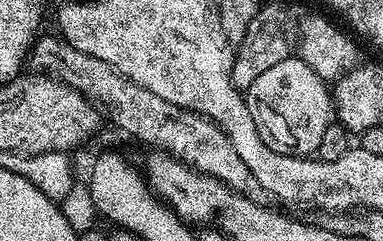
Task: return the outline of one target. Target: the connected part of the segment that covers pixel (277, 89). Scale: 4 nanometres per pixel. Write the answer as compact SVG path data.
M297 57L282 59L272 65L272 69L260 73L260 77L256 77L256 81L252 81L250 88L245 91L244 98L252 113L252 121L256 121L260 137L269 143L273 151L290 153L295 150L293 127L313 131L319 137L335 118L334 100L327 80L318 76L303 59Z

